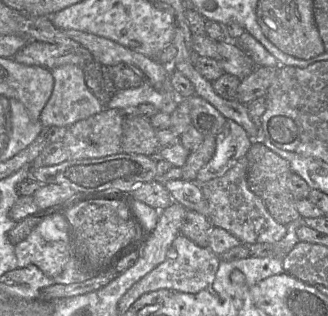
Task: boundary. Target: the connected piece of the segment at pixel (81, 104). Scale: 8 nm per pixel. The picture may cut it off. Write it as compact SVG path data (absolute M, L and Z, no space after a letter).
M66 64L51 71L54 88L39 119L45 128L69 127L105 108L86 85L83 67Z

